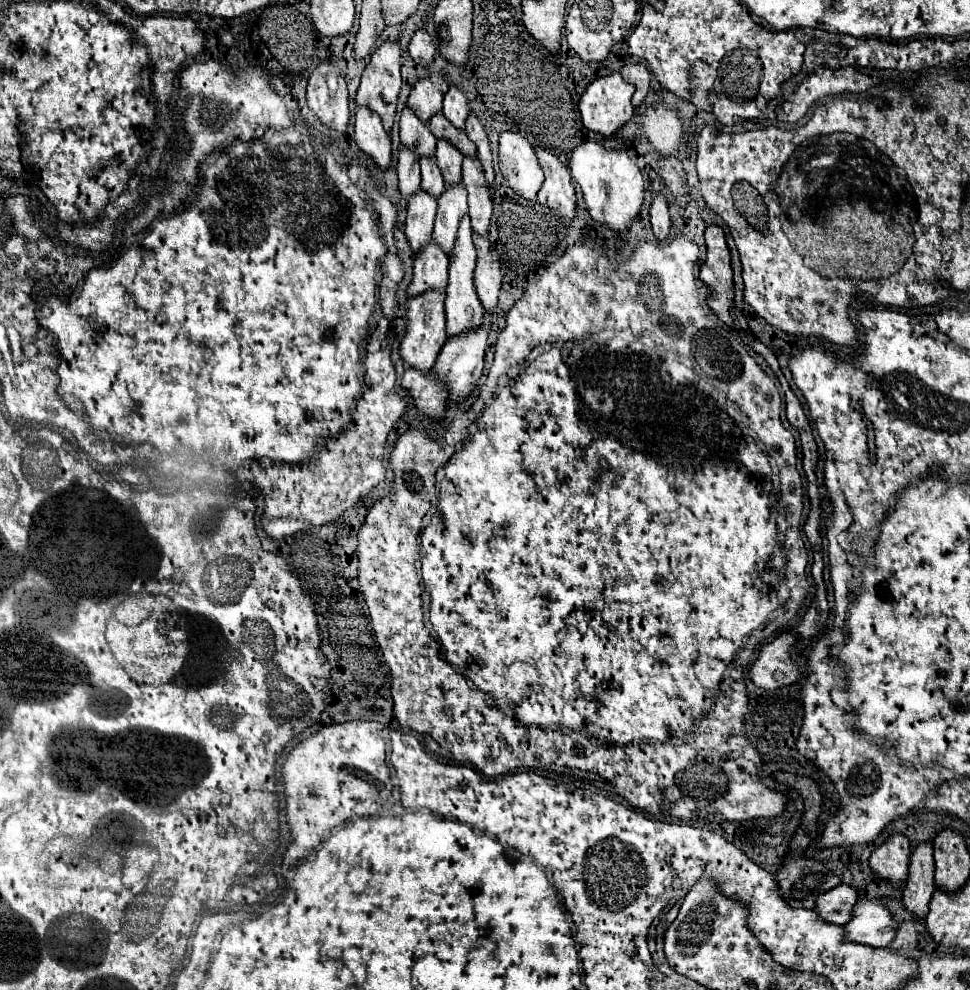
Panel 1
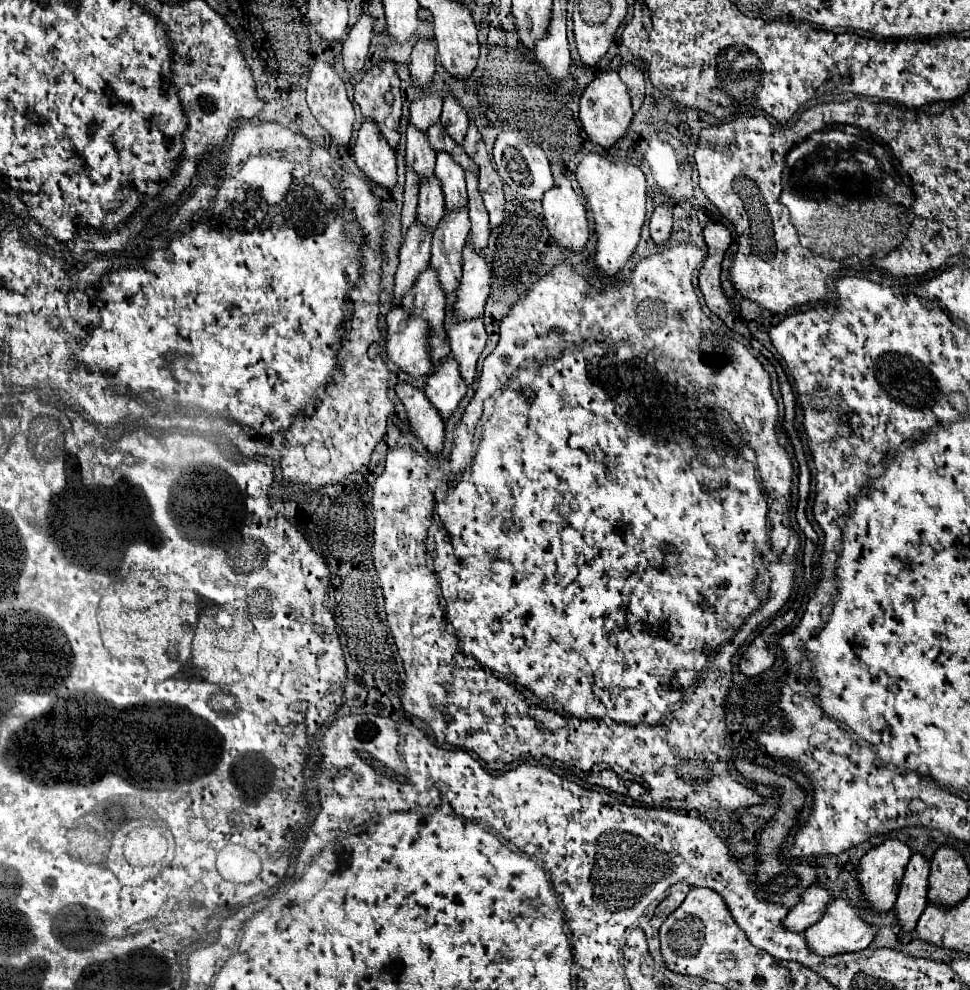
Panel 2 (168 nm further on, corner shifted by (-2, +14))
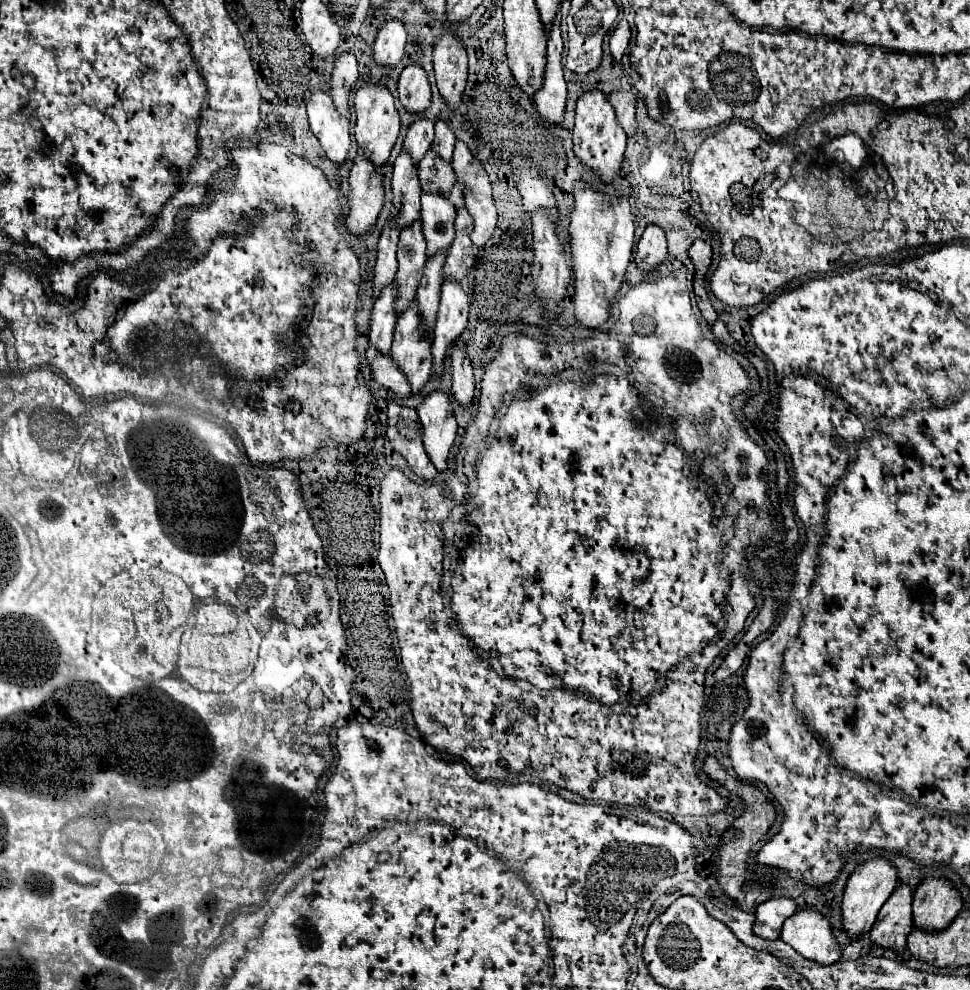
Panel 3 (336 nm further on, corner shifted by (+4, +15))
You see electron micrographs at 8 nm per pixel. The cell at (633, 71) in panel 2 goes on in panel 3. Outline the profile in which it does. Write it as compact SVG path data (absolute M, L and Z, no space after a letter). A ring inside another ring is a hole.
M616 90L612 94L608 94L610 104L616 108L616 116L618 122L622 124L622 128L626 130L628 136L632 136L636 132L636 120L634 120L634 112L636 112L636 92L634 90Z

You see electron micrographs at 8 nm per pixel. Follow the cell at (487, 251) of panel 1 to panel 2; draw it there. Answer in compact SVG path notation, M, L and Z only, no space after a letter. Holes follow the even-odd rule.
M464 245L462 279L456 289L456 317L460 321L482 317L484 303L490 293L492 271L482 255L474 253L472 245Z

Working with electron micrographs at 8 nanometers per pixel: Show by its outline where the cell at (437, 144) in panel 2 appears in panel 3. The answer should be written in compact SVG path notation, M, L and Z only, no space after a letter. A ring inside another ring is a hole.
M430 148L420 166L420 176L422 176L422 188L424 192L442 192L446 196L450 196L450 200L454 202L454 206L458 208L458 204L464 204L464 196L462 196L462 188L458 188L458 178L452 172L452 164L444 158L438 158L438 154L434 152L434 148Z

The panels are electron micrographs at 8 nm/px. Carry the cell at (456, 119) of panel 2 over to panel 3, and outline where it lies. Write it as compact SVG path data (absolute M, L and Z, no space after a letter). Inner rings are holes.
M444 120L436 122L436 136L434 136L434 150L444 158L444 160L452 160L452 152L454 152L454 142L456 136L450 130L450 126Z

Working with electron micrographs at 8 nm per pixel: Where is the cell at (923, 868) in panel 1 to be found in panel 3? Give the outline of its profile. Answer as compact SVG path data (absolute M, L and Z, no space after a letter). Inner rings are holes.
M900 884L892 892L870 930L872 942L892 948L894 952L906 950L906 938L914 928L912 894L914 890L908 884Z

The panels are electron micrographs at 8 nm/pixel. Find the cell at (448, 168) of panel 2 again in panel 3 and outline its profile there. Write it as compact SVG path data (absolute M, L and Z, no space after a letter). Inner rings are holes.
M424 192L420 218L424 222L428 256L438 252L438 248L448 248L452 244L456 208L448 196L442 196L440 192Z

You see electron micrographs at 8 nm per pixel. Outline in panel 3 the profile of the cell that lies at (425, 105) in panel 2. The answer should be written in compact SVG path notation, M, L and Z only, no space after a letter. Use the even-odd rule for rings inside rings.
M416 118L406 134L404 148L414 156L414 164L418 164L424 156L424 152L432 146L434 140L434 122L428 118Z

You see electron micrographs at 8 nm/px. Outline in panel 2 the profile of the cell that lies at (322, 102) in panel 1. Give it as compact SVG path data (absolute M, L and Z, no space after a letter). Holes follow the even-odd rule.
M318 61L312 71L310 71L310 79L308 79L308 89L306 89L306 99L310 105L312 115L316 117L316 121L330 133L332 141L336 145L346 147L352 139L352 123L354 123L354 109L352 103L348 99L346 93L346 85L344 81L338 77L338 73L324 61Z

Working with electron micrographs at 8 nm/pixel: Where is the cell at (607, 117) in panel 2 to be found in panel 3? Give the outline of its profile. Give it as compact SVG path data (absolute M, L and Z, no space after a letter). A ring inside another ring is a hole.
M600 90L584 92L576 104L576 124L574 124L574 154L594 172L600 174L604 182L612 182L616 176L626 150L626 132L618 124L616 112L610 106L606 94Z

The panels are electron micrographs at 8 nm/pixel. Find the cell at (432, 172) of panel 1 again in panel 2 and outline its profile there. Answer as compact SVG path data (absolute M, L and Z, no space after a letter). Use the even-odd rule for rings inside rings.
M434 175L420 183L418 213L416 215L432 231L436 229L436 225L440 223L440 217L444 215L444 195L442 195L442 189L440 189L440 181Z

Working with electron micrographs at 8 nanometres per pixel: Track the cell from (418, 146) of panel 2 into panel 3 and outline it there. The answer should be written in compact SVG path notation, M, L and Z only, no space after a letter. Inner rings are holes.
M402 150L394 162L392 192L394 192L394 206L400 210L400 214L398 214L400 228L418 220L422 186L420 186L420 178L418 178L418 166L412 162L412 158L406 150Z

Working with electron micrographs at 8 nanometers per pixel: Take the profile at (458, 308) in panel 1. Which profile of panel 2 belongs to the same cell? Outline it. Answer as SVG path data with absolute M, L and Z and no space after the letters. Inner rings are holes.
M448 295L446 303L446 333L450 339L452 347L452 357L456 357L456 363L460 365L460 375L464 377L466 385L470 387L476 375L476 363L478 357L486 345L486 331L482 319L472 319L472 321L456 321L452 317L452 303L456 301L456 295Z

